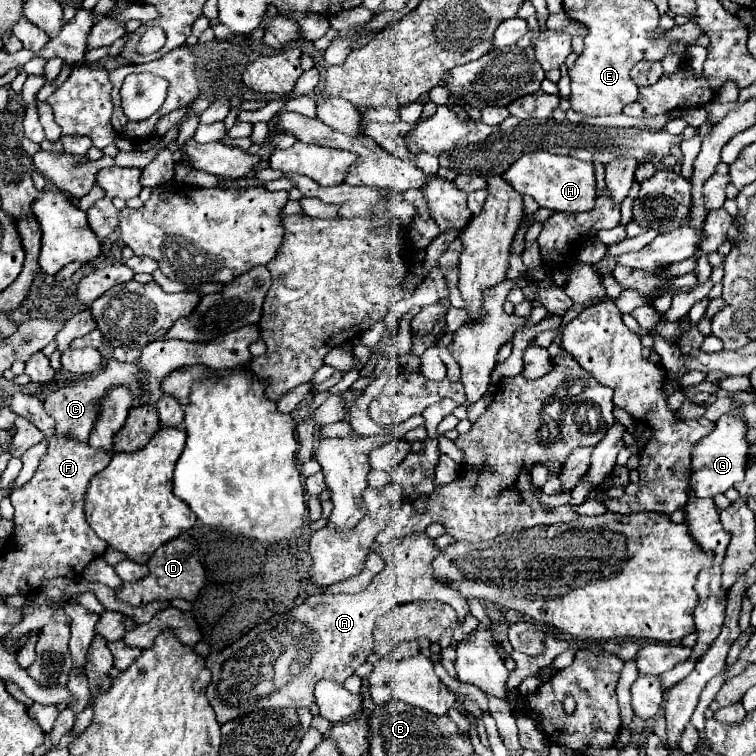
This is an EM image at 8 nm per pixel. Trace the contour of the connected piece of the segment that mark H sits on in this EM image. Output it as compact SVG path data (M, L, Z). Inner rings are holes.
M548 152L524 154L504 172L504 180L508 180L516 192L532 196L542 208L554 212L584 212L592 210L596 202L596 178L592 162L582 162L570 156L554 156Z

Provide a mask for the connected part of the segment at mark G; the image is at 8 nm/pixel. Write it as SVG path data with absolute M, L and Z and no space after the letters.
M722 416L716 422L716 428L700 440L692 448L690 456L690 492L694 492L698 498L714 498L720 492L726 492L736 482L744 480L744 462L746 462L748 442L746 442L746 422L742 416Z

